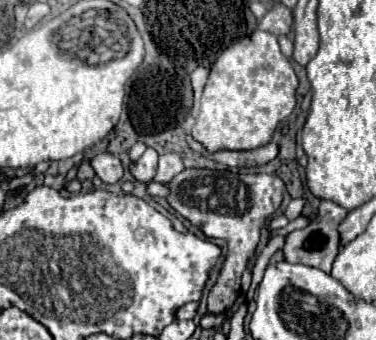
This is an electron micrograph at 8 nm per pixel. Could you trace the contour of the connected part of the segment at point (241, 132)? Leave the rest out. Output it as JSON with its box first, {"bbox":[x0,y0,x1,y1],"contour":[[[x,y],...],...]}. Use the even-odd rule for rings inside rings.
{"bbox":[191,30,297,152],"contour":[[[255,30],[231,48],[225,48],[213,62],[191,134],[211,152],[259,148],[271,142],[279,122],[293,112],[295,88],[297,76],[291,62],[281,54],[277,36]]]}

